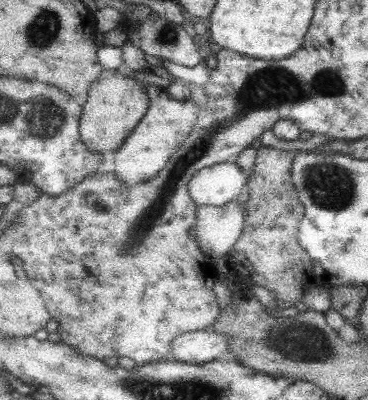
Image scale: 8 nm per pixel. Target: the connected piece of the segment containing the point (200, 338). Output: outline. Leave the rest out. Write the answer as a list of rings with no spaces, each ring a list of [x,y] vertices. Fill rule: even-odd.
[[[213,329],[190,332],[172,343],[172,357],[182,362],[209,363],[232,351],[230,339]]]

